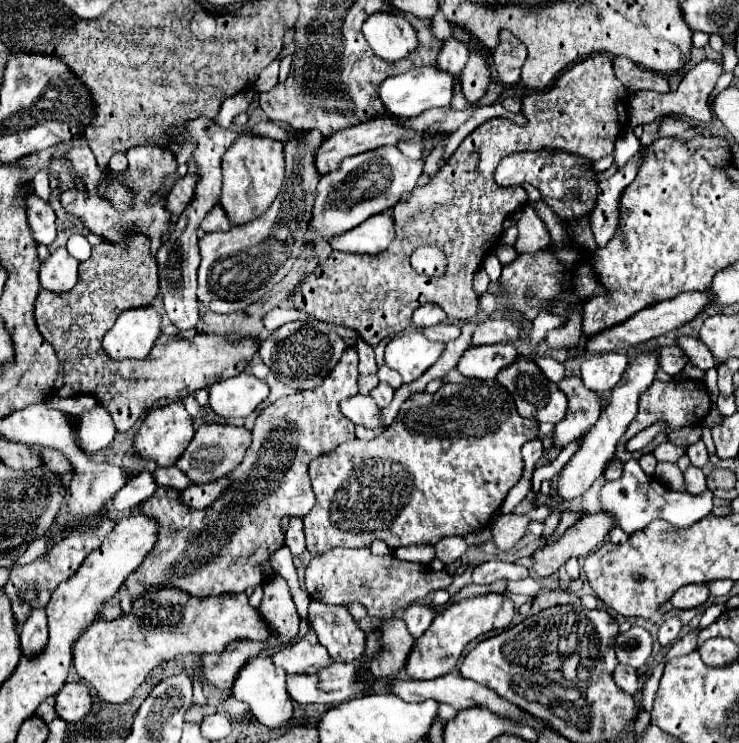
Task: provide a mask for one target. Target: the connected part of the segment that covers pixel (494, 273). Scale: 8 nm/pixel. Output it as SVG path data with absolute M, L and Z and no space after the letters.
M489 255L489 257L483 261L483 267L485 267L485 271L487 271L487 275L489 275L491 281L497 281L497 279L501 277L501 269L503 269L503 265L499 263L497 257Z

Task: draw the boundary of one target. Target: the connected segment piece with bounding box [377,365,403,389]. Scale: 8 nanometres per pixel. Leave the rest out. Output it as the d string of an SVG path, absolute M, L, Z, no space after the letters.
M379 367L379 371L377 371L377 377L379 377L379 381L385 381L385 383L389 383L393 389L397 389L397 387L401 387L401 375L397 375L397 371L393 371L393 369L389 369L389 367Z

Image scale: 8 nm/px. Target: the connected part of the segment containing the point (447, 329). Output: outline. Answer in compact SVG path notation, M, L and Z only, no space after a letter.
M435 325L435 327L425 327L425 329L419 329L427 339L431 341L441 341L441 343L449 343L453 339L457 339L461 335L461 329L455 327L455 325Z

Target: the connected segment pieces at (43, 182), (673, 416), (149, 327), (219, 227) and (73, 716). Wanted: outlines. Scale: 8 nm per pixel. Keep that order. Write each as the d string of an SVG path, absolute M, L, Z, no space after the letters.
M47 167L41 169L41 171L37 171L35 177L32 178L31 183L33 191L35 191L41 199L49 199L51 189L49 189L49 169L47 169Z
M683 379L683 381L669 381L669 383L661 383L661 381L653 381L651 387L647 391L641 393L641 399L639 399L639 411L637 411L637 417L633 419L633 423L629 423L625 435L621 437L621 443L617 443L617 451L615 451L615 457L617 461L625 463L629 459L639 459L643 453L651 453L659 443L667 441L667 431L659 433L645 449L641 451L635 451L635 453L629 453L625 449L625 443L637 435L639 431L643 431L645 427L657 423L657 421L667 421L671 429L681 429L681 427L687 427L687 425L693 425L693 427L701 427L707 413L711 409L711 395L707 391L707 385L703 381L695 381L695 379Z
M149 305L121 313L103 337L103 349L111 359L145 359L161 335L161 317Z
M217 205L201 223L201 229L205 233L213 233L213 231L229 231L231 229L231 223L225 215L225 209L221 205Z
M65 683L55 699L57 715L67 723L81 721L93 707L93 697L83 683Z

